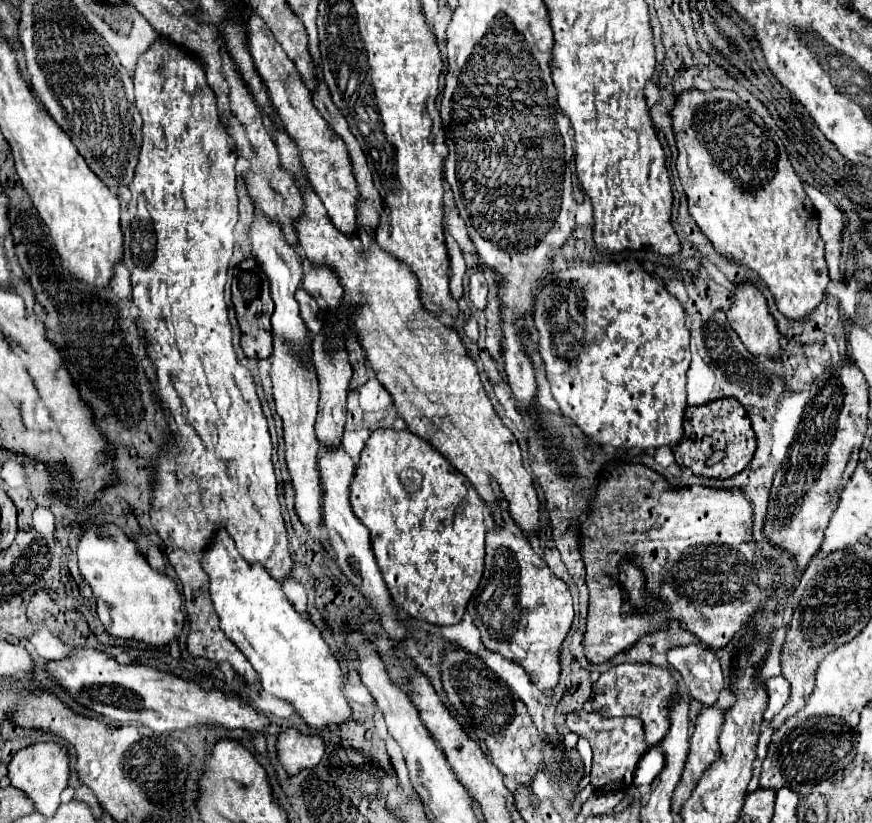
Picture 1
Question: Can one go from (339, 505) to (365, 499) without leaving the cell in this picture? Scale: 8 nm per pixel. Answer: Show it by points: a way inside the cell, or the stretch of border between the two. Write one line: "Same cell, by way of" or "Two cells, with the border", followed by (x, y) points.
Two cells, with the border (355, 467), (354, 478), (349, 488), (350, 505), (354, 515), (370, 531), (372, 551), (383, 577)

